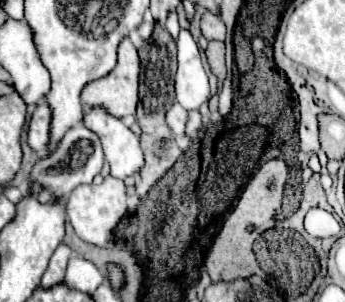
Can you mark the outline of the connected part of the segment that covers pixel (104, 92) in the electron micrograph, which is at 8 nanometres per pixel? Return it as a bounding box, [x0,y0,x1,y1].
[81,38,141,118]

